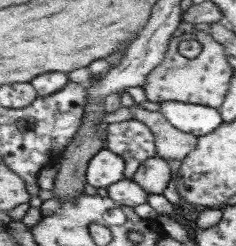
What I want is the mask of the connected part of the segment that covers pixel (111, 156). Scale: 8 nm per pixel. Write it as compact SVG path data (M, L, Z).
M105 148L90 160L86 180L95 188L107 189L125 179L125 171L125 158Z

